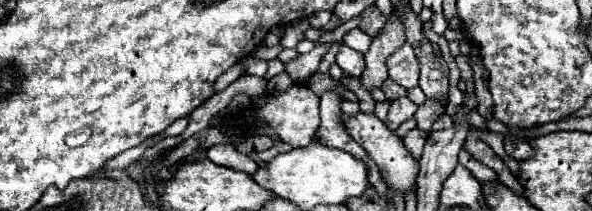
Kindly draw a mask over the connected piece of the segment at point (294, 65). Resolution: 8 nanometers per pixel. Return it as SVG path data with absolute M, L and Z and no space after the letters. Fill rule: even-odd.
M324 43L324 45L316 45L314 51L306 53L306 55L298 55L296 59L288 61L284 65L284 71L298 83L310 79L316 71L318 71L318 65L322 61L322 57L328 53L328 49L332 47L332 43Z

